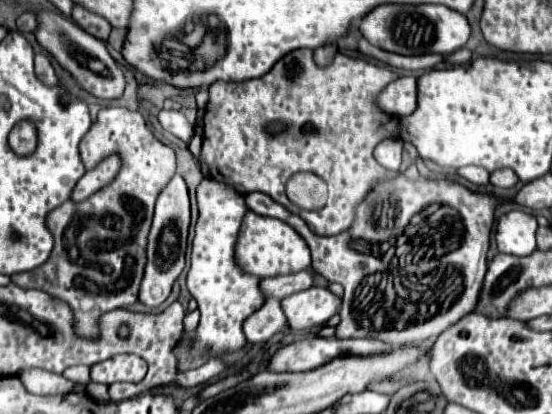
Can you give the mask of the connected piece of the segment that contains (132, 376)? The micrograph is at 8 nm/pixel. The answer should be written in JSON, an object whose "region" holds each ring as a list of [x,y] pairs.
{"region":[[[117,354],[91,368],[91,382],[141,382],[145,376],[145,360],[137,354]]]}

